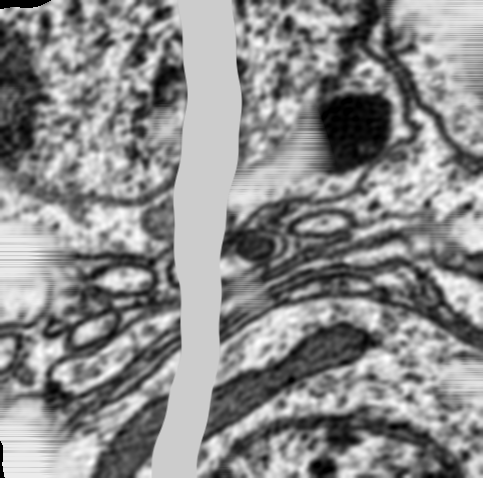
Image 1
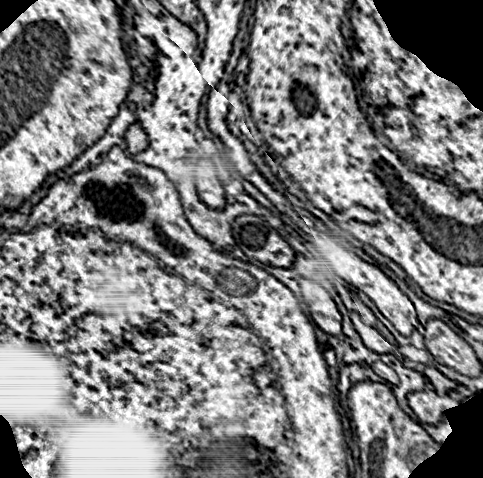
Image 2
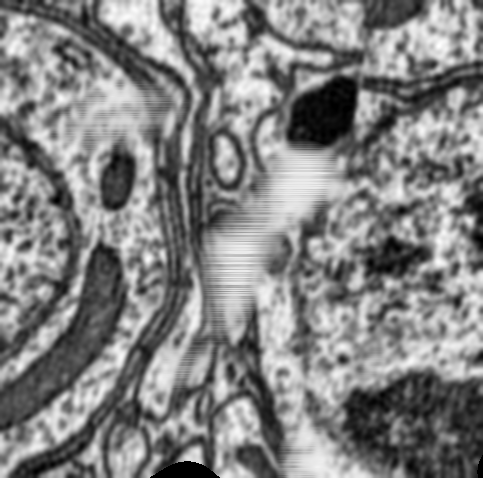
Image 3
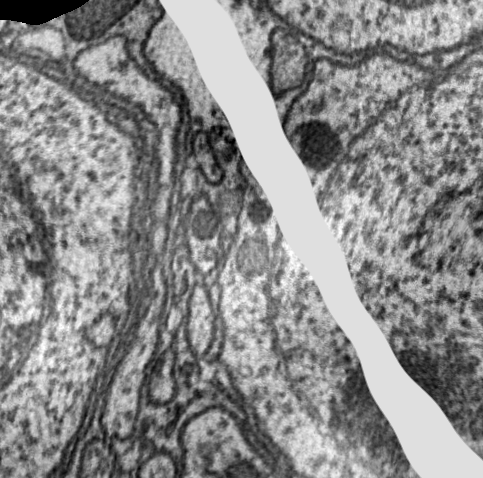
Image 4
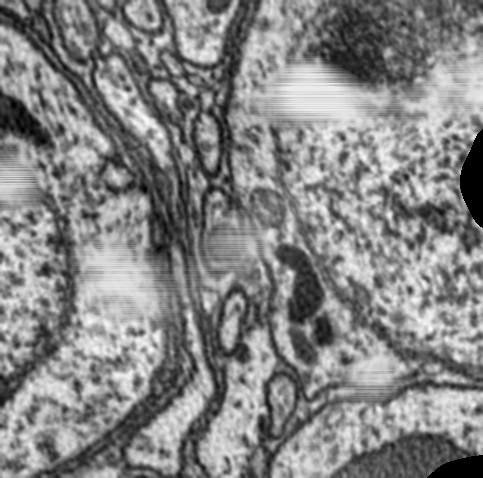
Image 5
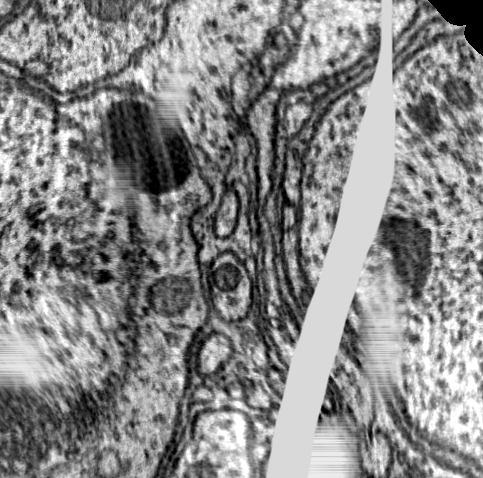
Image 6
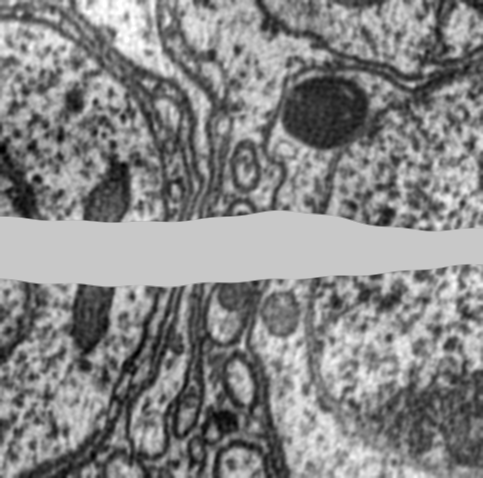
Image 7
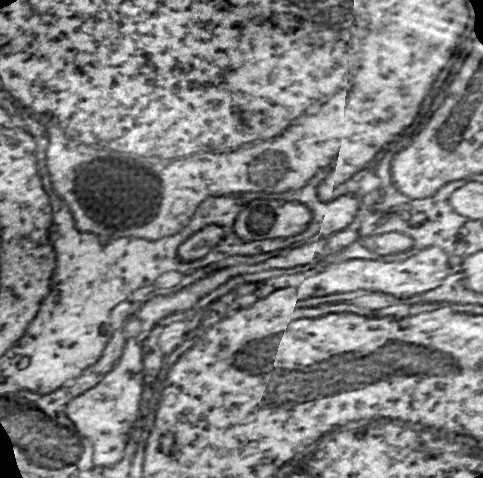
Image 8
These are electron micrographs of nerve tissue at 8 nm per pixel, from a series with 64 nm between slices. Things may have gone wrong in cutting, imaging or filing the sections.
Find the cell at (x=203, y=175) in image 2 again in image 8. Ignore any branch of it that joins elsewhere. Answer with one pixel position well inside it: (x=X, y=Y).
(x=196, y=247)

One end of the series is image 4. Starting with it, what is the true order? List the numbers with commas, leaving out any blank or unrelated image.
4, 5, 2, 3, 1, 8, 7, 6

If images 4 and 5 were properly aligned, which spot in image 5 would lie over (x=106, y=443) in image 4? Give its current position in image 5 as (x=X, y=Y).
(x=93, y=54)

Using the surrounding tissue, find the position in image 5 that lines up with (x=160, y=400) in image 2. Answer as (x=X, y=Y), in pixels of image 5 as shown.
(x=390, y=135)

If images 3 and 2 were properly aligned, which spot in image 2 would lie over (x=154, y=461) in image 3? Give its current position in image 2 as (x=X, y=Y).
(x=432, y=365)

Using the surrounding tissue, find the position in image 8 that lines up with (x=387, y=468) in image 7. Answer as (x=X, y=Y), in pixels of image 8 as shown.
(x=372, y=30)

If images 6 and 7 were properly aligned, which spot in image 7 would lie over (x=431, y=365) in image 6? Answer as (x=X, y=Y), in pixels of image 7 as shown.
(x=68, y=386)

